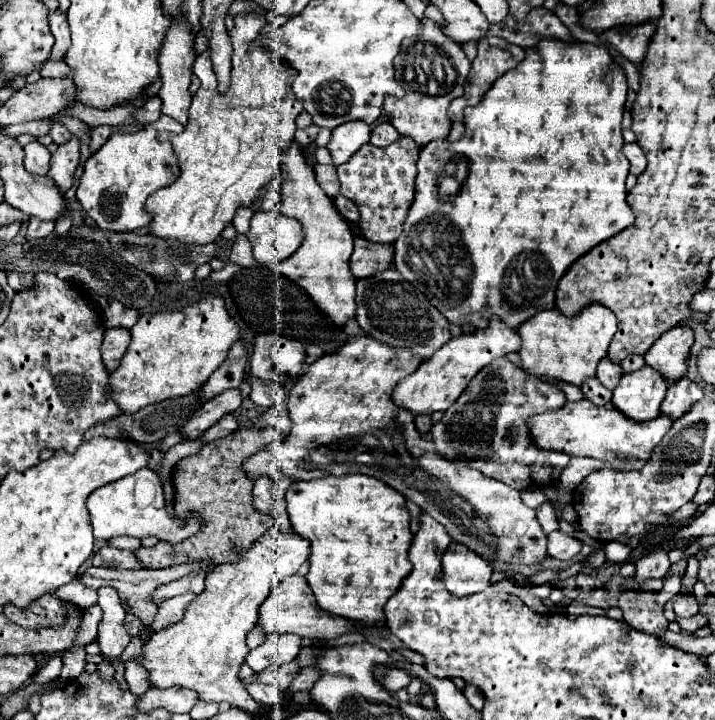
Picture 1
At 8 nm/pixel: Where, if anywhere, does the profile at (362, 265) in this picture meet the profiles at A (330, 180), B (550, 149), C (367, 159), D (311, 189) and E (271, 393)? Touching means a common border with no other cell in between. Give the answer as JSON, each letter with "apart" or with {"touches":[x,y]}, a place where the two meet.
{"A":"apart","B":{"touches":[393,254]},"C":{"touches":[372,242]},"D":{"touches":[351,256]},"E":"apart"}

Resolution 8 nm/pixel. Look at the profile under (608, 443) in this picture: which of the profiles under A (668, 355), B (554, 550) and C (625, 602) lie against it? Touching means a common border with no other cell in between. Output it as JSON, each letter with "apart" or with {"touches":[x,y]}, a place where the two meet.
{"A":"apart","B":"apart","C":"apart"}

